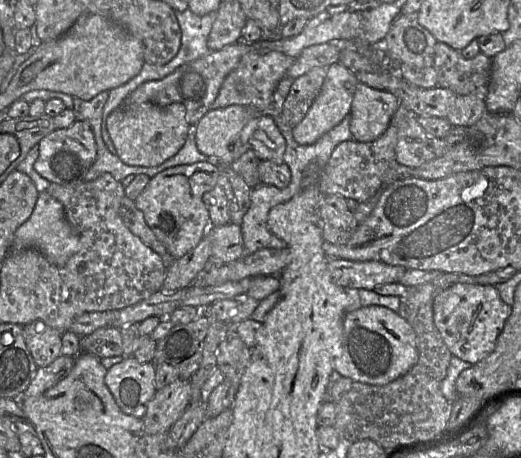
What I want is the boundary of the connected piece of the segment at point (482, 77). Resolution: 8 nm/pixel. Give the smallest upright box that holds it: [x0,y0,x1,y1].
[433,41,492,100]

